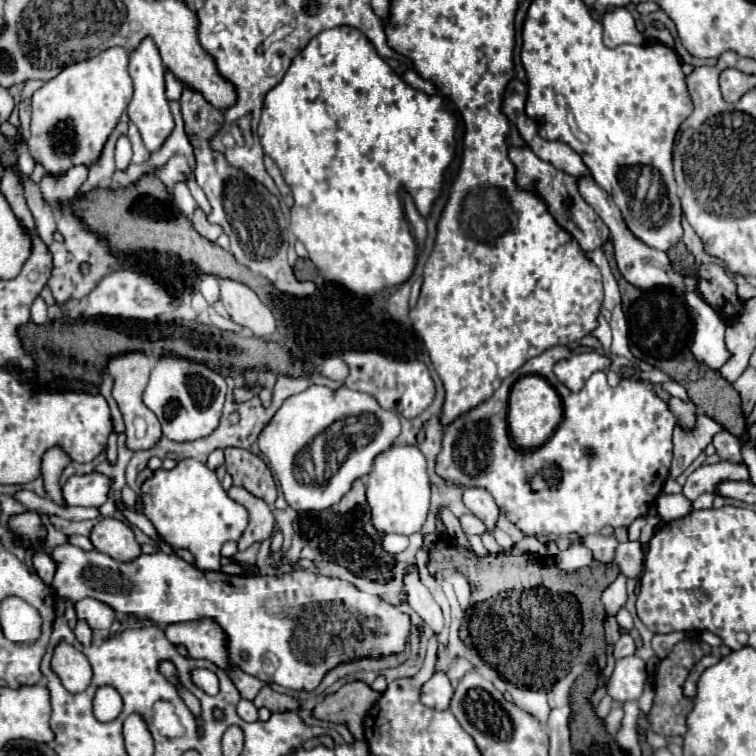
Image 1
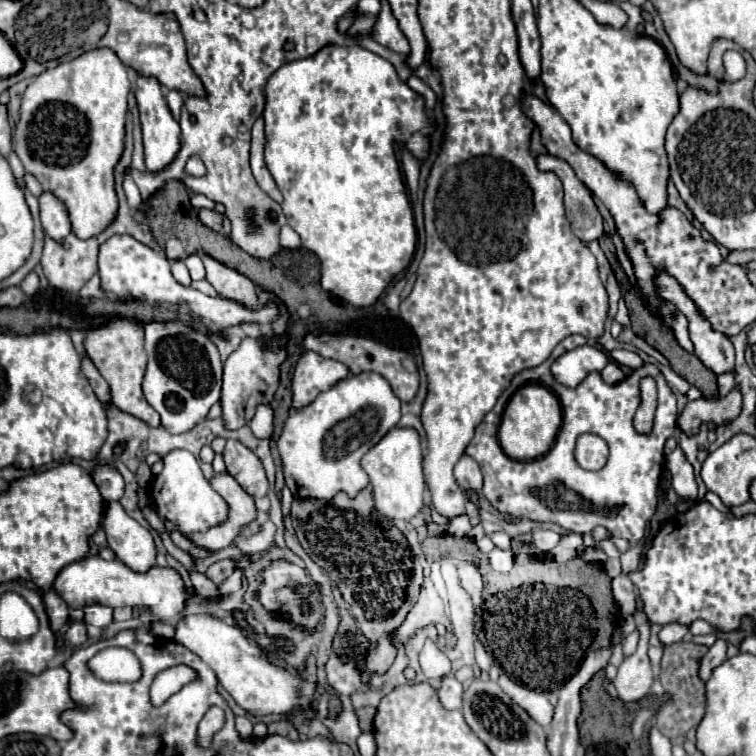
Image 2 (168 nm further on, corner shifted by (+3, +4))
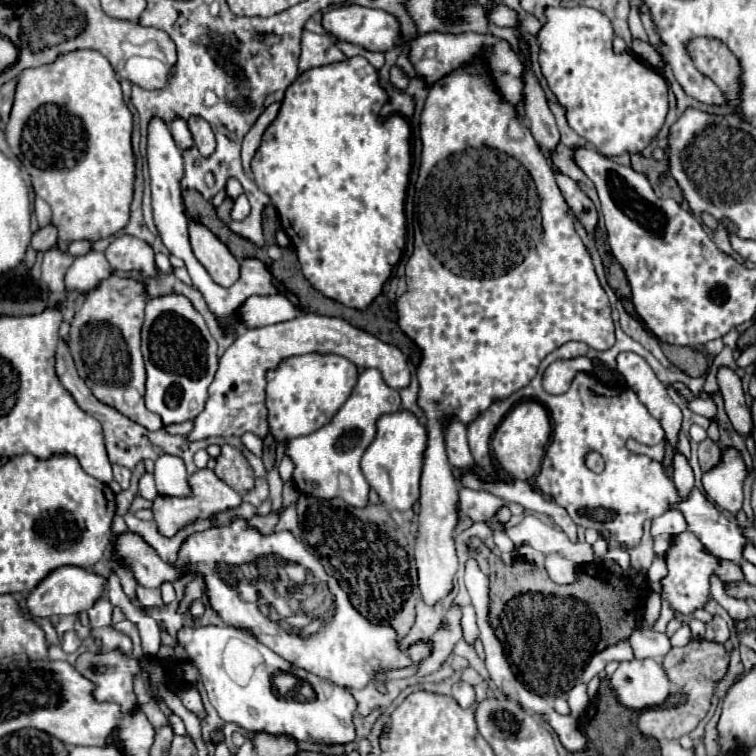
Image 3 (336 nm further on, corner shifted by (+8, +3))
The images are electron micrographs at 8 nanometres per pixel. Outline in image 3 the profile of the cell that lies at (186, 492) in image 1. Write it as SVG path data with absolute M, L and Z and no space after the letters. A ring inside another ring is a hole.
M161 455L155 461L155 485L159 495L169 497L191 497L189 475L185 471L185 461L177 455Z

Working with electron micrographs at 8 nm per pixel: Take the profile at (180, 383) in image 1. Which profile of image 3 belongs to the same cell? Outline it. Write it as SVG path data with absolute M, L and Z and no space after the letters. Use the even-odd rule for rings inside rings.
M165 295L147 301L141 329L141 351L147 369L145 405L163 419L163 425L195 419L205 403L207 389L217 371L217 343L203 317L181 295Z

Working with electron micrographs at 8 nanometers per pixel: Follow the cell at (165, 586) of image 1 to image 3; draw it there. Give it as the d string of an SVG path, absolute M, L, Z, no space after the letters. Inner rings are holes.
M65 565L49 573L29 595L27 605L33 617L51 617L51 615L71 615L81 613L93 607L93 603L107 593L107 579L99 573L87 571L83 567Z

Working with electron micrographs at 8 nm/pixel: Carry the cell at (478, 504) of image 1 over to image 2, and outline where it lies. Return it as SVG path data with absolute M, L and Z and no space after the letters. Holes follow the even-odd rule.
M462 454L462 458L460 458L458 464L454 466L454 476L456 476L458 484L464 486L466 490L474 490L476 494L482 492L480 466L478 466L478 462L474 462L474 458L470 458L468 454Z

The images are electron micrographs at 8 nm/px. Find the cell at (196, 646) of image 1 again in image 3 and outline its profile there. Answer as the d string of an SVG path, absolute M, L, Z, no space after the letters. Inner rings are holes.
M205 625L205 627L181 627L175 639L187 651L189 659L197 663L201 671L201 683L209 695L209 701L217 709L223 721L237 723L253 733L263 731L271 735L289 735L295 741L323 741L325 745L333 745L333 743L349 743L355 739L355 727L351 723L357 705L355 699L343 687L319 679L317 675L307 673L305 669L289 665L285 659L281 659L269 647L259 643L255 637L249 637L235 627ZM233 637L235 641L239 641L239 649L235 649L235 653L231 655L237 657L225 661L225 647ZM245 645L251 647L251 671L249 671L249 657L245 653L247 651ZM275 671L287 671L307 681L315 691L315 699L295 701L279 697L271 685L271 677L275 675Z

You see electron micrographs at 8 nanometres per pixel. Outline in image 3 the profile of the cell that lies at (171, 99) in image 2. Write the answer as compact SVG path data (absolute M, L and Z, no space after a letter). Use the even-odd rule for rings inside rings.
M175 117L175 119L169 123L169 129L171 129L171 135L173 135L175 143L177 143L181 149L187 149L187 147L193 145L193 139L191 139L191 133L189 133L189 129L187 129L185 119Z

